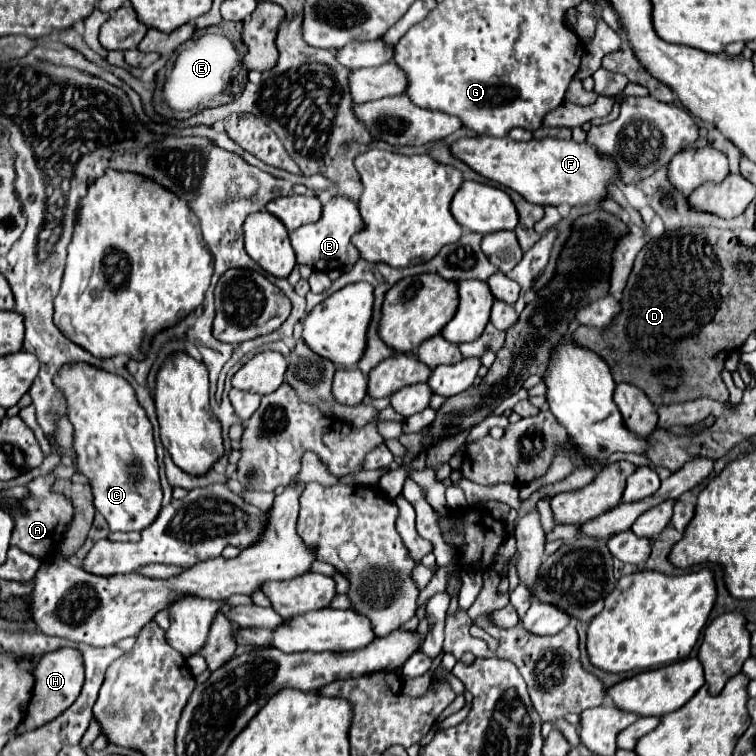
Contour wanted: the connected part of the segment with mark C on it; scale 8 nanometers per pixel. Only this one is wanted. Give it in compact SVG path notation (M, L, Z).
M71 365L63 367L59 375L55 375L55 385L67 397L69 421L75 427L75 451L77 451L77 467L91 481L95 509L107 519L111 531L143 531L149 527L159 511L161 511L161 485L159 485L159 465L155 455L153 427L143 411L143 407L135 399L133 387L119 375L111 375L107 371L99 371L95 367Z

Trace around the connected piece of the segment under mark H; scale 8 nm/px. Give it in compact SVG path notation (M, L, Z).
M63 647L57 651L51 651L47 655L43 655L33 671L35 675L35 689L33 689L33 699L27 707L25 713L25 721L23 727L27 731L33 731L49 721L53 721L55 717L59 717L67 707L71 707L75 703L75 699L81 693L85 675L83 675L83 657L77 649L73 647Z

